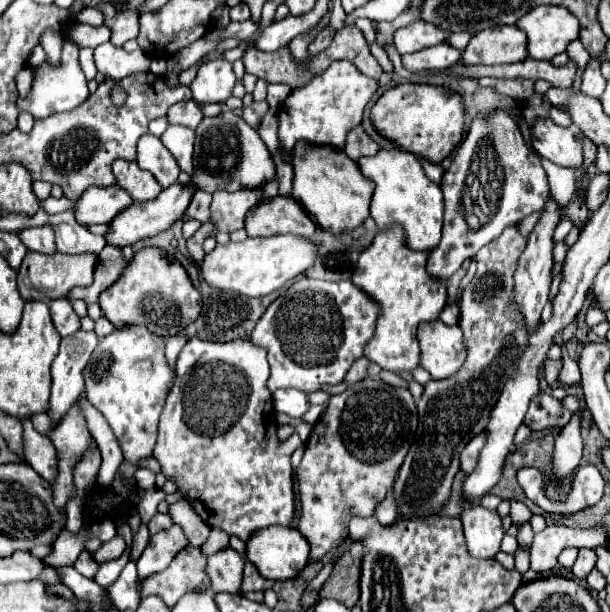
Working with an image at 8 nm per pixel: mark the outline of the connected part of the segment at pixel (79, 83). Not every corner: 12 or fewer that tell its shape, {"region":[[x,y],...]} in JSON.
{"region":[[77,45],[59,69],[41,63],[17,107],[43,119],[89,97]]}

